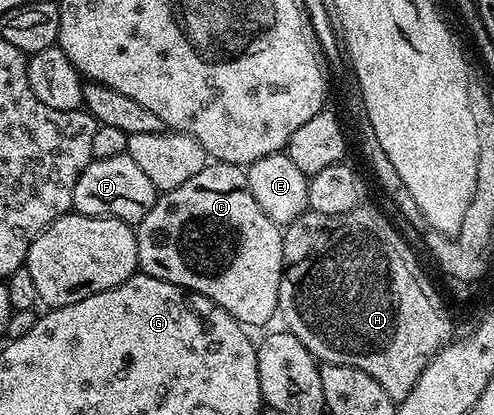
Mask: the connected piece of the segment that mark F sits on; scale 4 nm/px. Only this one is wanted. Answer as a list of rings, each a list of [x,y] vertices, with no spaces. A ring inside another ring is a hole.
[[[128,153],[115,157],[90,159],[89,164],[79,173],[79,181],[75,181],[72,210],[79,215],[94,215],[100,219],[118,219],[130,225],[136,225],[147,217],[147,213],[155,205],[159,192],[147,178],[147,173],[131,161]]]

